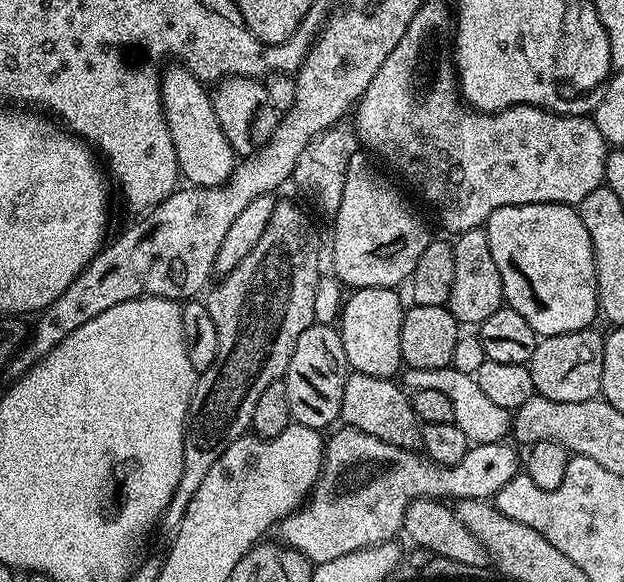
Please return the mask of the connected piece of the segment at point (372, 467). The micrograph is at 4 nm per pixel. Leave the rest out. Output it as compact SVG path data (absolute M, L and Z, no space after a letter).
M348 428L334 429L325 442L325 459L321 465L321 474L309 492L309 497L275 527L280 545L297 551L304 558L316 564L335 560L338 556L347 556L347 552L362 550L368 546L378 546L380 542L396 539L405 525L407 508L417 498L434 500L460 500L462 498L492 499L522 469L523 462L505 442L470 445L467 456L454 466L444 466L432 462L424 453L417 450L404 450L395 444L387 444L367 432Z

